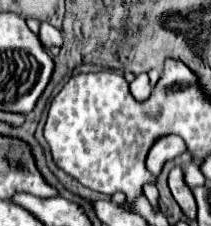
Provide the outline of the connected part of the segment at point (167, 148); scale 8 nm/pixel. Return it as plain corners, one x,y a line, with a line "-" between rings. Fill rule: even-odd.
160,136
146,158
146,168
152,172
152,176
158,176
164,162
170,158
176,158
186,150
186,142
180,136

